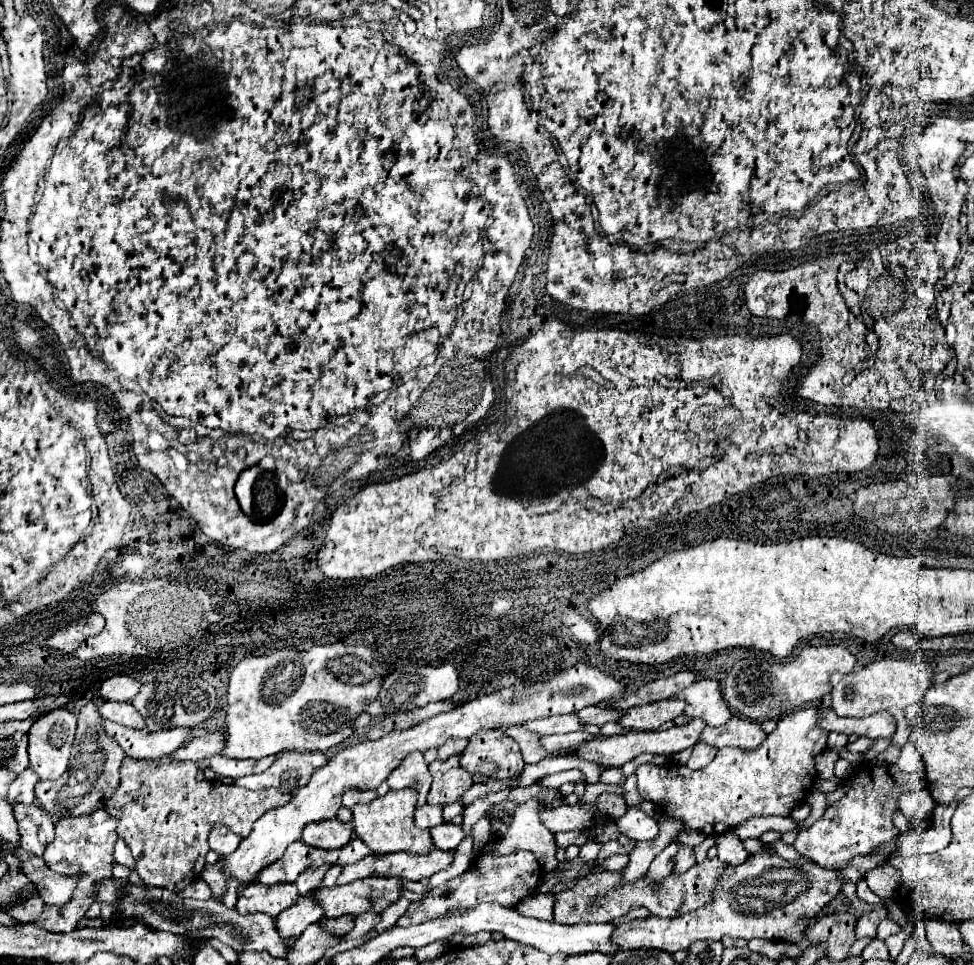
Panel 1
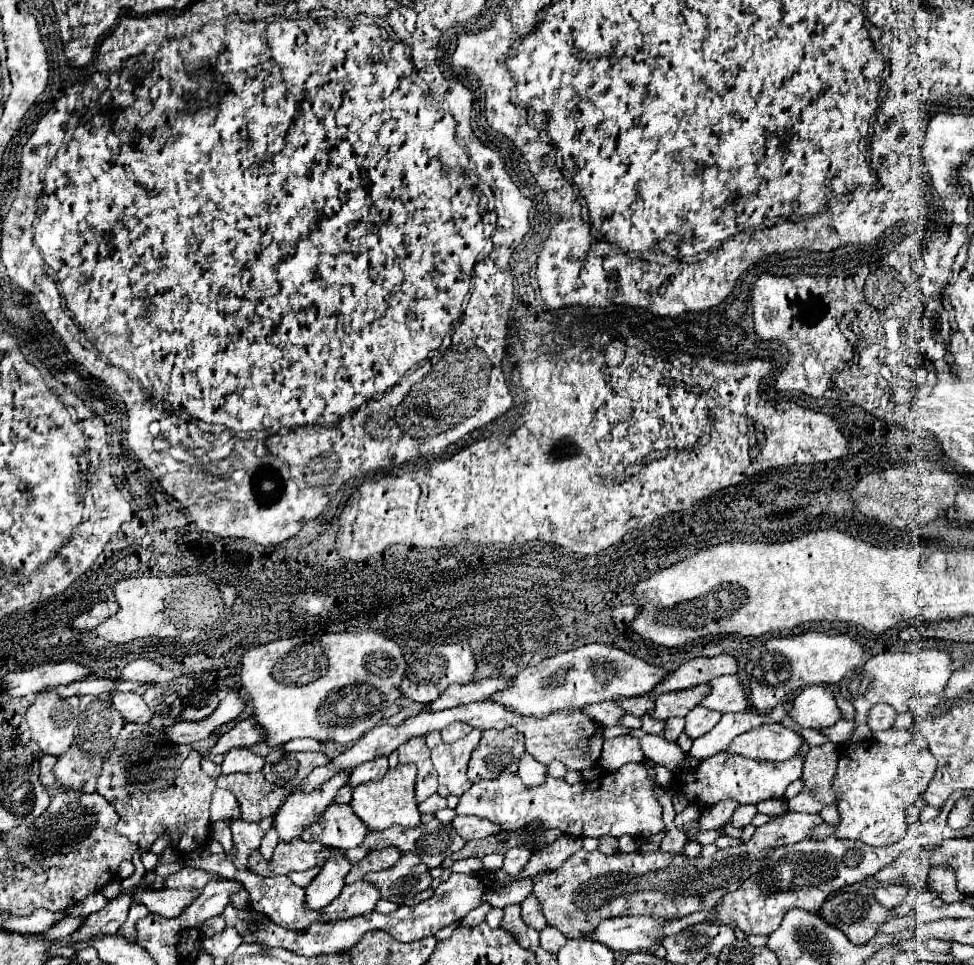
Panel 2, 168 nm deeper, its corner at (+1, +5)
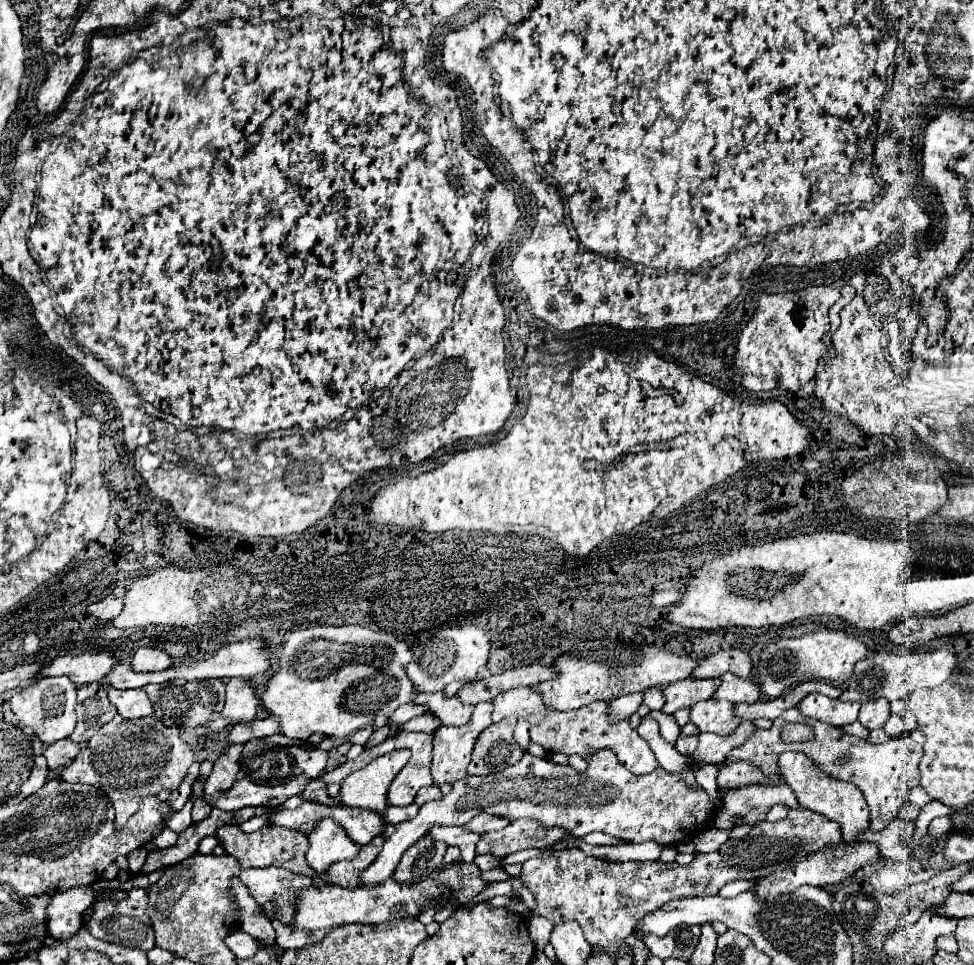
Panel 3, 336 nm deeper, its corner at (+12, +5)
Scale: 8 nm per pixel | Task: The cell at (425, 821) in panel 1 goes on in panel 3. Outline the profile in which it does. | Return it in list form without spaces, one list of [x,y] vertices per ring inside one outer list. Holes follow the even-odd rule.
[[[431,785],[429,787],[423,787],[415,796],[415,802],[417,804],[425,804],[425,802],[429,802],[431,800],[437,800],[437,798],[441,798],[443,794],[441,794],[441,790],[435,785]]]

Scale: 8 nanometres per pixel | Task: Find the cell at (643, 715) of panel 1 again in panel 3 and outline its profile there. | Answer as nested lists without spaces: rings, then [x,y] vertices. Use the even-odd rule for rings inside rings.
[[[687,678],[681,682],[669,684],[667,688],[663,688],[663,694],[667,698],[663,712],[675,714],[679,708],[691,708],[701,700],[709,700],[719,688],[719,684],[721,684],[719,678],[711,678],[711,680]]]

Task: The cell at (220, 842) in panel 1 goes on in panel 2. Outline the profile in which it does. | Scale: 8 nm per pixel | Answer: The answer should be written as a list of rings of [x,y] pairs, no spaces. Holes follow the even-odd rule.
[[[218,790],[212,796],[212,806],[210,806],[210,822],[218,822],[218,820],[240,820],[240,808],[236,804],[236,798],[232,792],[228,790]]]

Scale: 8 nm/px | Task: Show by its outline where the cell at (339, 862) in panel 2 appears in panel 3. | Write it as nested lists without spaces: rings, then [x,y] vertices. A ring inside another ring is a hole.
[[[333,818],[319,820],[313,832],[307,834],[307,838],[307,862],[317,874],[327,872],[327,868],[337,860],[353,860],[361,848]]]

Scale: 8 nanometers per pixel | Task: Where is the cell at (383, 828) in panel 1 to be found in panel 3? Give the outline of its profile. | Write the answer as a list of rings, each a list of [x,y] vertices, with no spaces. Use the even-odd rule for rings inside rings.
[[[393,750],[369,762],[365,768],[349,774],[341,782],[341,802],[355,808],[385,812],[387,788],[409,760],[409,750]]]

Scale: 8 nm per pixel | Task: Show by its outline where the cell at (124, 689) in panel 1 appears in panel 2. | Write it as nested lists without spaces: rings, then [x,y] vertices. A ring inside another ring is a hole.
[[[138,658],[138,660],[130,662],[130,664],[122,670],[120,680],[140,682],[140,684],[154,684],[154,682],[158,682],[158,674],[160,674],[160,666],[158,666],[156,662]]]

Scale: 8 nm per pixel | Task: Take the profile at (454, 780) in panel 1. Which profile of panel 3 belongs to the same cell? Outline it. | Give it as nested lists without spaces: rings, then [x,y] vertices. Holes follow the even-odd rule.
[[[491,700],[479,702],[479,704],[475,706],[475,710],[473,710],[471,720],[469,720],[465,726],[459,726],[459,728],[455,728],[455,726],[441,726],[439,730],[433,732],[435,742],[433,742],[433,768],[431,768],[431,772],[433,772],[435,786],[441,786],[441,784],[445,784],[445,782],[453,784],[453,782],[461,780],[461,778],[467,774],[465,768],[467,768],[467,764],[469,764],[469,760],[471,760],[471,750],[473,750],[473,744],[475,744],[477,736],[479,736],[485,728],[489,728],[489,726],[493,724],[491,712],[493,712],[493,702],[491,702]]]

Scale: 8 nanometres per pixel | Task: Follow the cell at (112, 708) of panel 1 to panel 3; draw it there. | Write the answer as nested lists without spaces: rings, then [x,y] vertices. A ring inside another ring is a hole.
[[[109,688],[109,700],[117,708],[117,712],[127,720],[153,716],[153,704],[151,704],[149,696],[143,690]]]

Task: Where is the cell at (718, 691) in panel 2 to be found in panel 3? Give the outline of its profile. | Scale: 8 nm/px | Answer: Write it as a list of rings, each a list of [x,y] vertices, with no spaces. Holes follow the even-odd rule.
[[[725,674],[721,676],[721,686],[719,690],[713,694],[713,698],[717,700],[729,700],[729,702],[747,702],[747,704],[753,704],[757,700],[761,700],[761,688],[757,682],[753,680],[745,680],[745,678],[739,678],[735,674]]]

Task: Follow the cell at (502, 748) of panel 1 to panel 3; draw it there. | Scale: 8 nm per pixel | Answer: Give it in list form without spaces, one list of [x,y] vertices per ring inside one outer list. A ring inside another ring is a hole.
[[[509,716],[491,728],[483,730],[475,742],[471,762],[467,766],[467,774],[493,774],[501,772],[507,766],[513,766],[521,760],[525,750],[513,740],[513,728],[517,718]]]

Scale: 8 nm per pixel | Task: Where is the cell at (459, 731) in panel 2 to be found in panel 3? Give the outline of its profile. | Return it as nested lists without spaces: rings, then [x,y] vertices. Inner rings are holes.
[[[435,692],[435,694],[419,693],[412,703],[420,704],[424,702],[431,710],[435,710],[435,714],[441,718],[443,726],[463,726],[467,724],[467,720],[471,718],[473,712],[473,704],[465,704],[461,702],[457,696],[447,698],[445,692]]]

